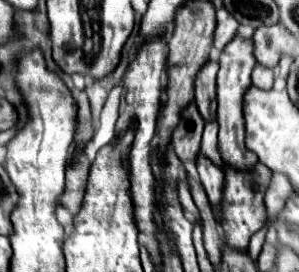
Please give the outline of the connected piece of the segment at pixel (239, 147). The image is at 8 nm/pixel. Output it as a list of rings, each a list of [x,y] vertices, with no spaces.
[[[235,36],[225,50],[221,52],[219,58],[219,74],[217,74],[217,100],[219,100],[219,108],[217,108],[217,120],[219,120],[219,152],[223,156],[223,160],[239,170],[249,170],[255,162],[257,156],[247,150],[245,146],[245,118],[243,118],[243,100],[245,100],[245,92],[251,86],[251,70],[255,66],[255,58],[253,58],[253,50],[251,50],[251,40],[239,38]]]

